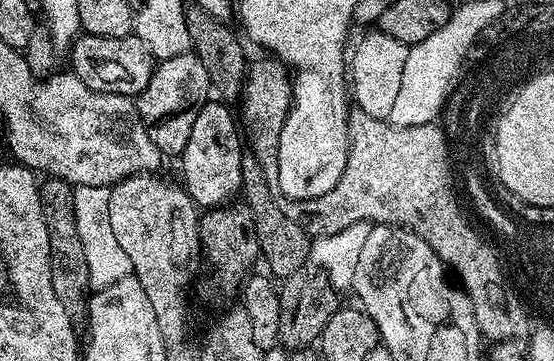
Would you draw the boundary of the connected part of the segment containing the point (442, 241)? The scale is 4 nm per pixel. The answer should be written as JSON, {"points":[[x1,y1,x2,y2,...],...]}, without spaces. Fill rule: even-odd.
{"points":[[355,108,350,111,347,119,347,159,345,172,341,172,341,180,337,180,335,187,325,192,325,196,317,196,304,202,287,200,282,203,282,207,285,216,289,216,289,220,298,224,312,239,333,236,349,228,349,224,358,222,411,229,417,236,421,236,421,240,425,240,425,244,429,244,429,248,433,248,433,252,437,252,443,265,457,279,458,285,473,304,473,314,491,314,489,310,497,306,479,306,479,241,484,235,467,223,467,218,455,199,451,168,453,169,453,162,449,157,447,136,438,125,396,126]]}

